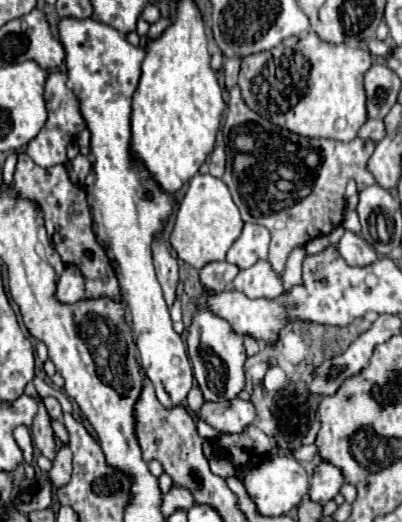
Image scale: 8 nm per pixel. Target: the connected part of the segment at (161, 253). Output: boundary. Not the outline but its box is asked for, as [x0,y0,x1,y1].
[152,237,178,305]

